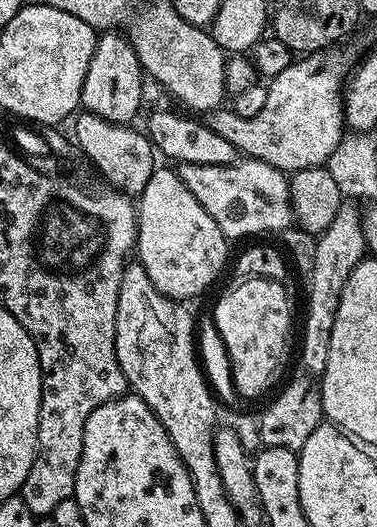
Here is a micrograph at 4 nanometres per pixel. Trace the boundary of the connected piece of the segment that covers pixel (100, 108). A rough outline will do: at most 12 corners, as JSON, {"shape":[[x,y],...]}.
{"shape":[[120,31],[97,40],[80,104],[135,122],[142,70]]}

